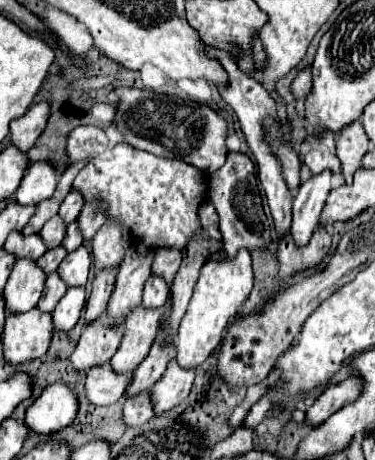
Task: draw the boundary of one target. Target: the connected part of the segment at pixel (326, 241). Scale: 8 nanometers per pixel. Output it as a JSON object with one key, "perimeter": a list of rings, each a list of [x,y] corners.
{"perimeter":[[[318,228],[306,248],[294,248],[290,236],[284,236],[278,244],[276,260],[280,264],[280,278],[290,278],[296,272],[316,268],[330,252],[330,234],[326,228]]]}

